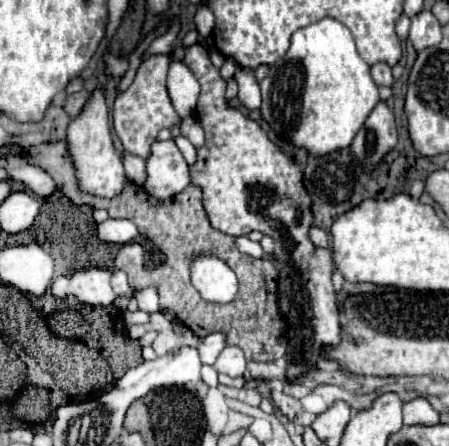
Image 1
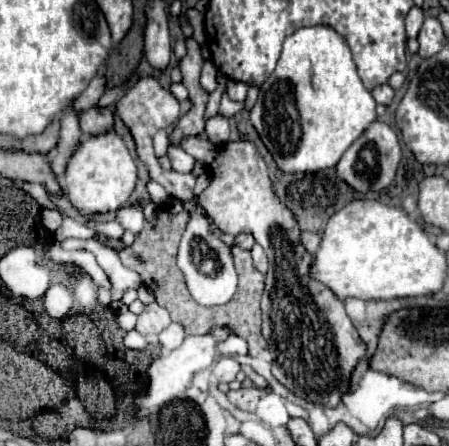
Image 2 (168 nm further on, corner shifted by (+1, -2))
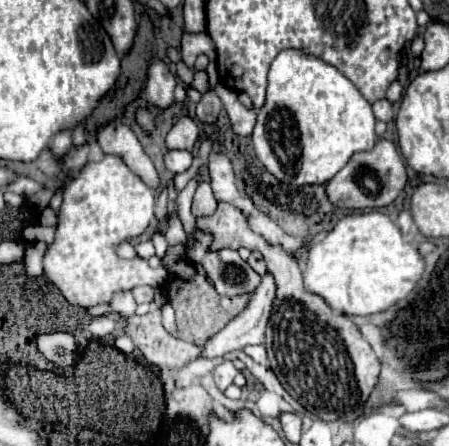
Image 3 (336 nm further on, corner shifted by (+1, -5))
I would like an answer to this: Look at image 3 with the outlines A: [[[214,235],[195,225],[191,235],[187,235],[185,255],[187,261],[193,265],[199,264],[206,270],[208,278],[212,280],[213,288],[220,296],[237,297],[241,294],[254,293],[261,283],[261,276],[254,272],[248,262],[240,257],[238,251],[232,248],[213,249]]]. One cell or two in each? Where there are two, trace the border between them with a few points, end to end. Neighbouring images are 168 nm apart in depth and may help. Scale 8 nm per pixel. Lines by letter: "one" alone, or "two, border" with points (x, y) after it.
A: one

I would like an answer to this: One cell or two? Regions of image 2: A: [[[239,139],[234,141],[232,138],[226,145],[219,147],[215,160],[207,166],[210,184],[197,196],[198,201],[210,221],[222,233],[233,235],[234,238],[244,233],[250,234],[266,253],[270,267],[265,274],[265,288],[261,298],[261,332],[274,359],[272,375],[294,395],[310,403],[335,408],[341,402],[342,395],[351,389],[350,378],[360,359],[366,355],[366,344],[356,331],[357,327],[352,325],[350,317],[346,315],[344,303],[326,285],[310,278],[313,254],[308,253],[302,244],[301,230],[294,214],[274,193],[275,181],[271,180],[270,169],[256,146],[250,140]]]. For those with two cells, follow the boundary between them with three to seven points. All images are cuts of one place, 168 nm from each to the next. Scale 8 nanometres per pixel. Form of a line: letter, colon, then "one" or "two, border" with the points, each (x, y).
A: one

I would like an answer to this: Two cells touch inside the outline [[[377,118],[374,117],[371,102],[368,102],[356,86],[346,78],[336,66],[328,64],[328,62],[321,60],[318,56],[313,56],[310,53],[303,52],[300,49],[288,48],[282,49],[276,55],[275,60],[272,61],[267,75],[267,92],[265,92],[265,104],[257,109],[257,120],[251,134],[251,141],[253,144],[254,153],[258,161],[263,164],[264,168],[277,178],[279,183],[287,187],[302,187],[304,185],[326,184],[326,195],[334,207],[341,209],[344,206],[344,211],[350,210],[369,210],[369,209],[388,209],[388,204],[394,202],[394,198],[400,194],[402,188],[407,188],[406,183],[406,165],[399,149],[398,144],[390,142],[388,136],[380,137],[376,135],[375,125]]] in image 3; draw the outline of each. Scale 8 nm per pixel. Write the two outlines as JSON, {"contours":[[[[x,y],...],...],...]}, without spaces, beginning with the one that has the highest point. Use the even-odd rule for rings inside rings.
{"contours":[[[[288,48],[282,49],[276,55],[275,60],[272,61],[267,75],[267,92],[265,92],[265,104],[257,109],[257,120],[251,134],[251,141],[253,144],[254,153],[258,161],[263,164],[264,168],[277,178],[279,183],[287,187],[302,187],[304,185],[326,184],[330,181],[341,168],[344,168],[355,152],[362,152],[370,150],[375,146],[379,136],[376,135],[375,125],[377,118],[374,117],[371,102],[368,102],[356,86],[346,78],[336,66],[328,64],[328,62],[321,60],[318,56],[313,56],[310,53],[303,52],[300,49]]],[[[388,136],[380,137],[375,146],[370,150],[355,152],[350,157],[344,168],[338,171],[336,176],[326,183],[326,195],[334,207],[344,211],[388,209],[388,204],[394,202],[394,198],[400,194],[402,188],[407,188],[406,165],[398,144],[387,140]]]]}

